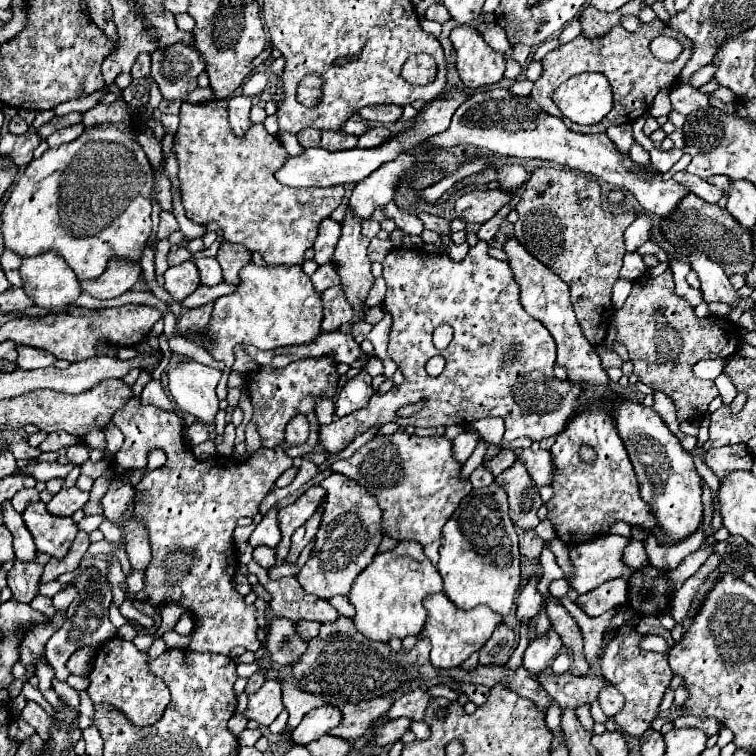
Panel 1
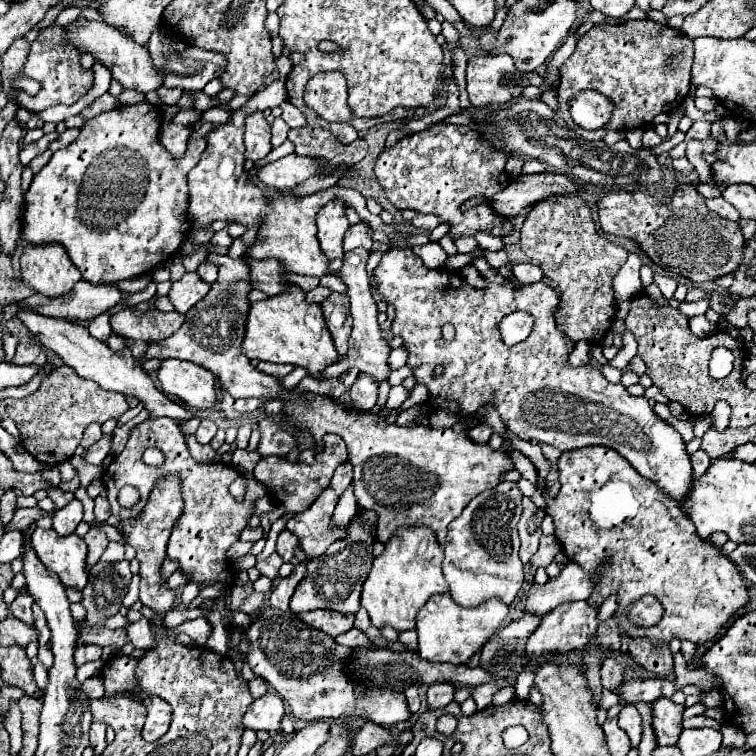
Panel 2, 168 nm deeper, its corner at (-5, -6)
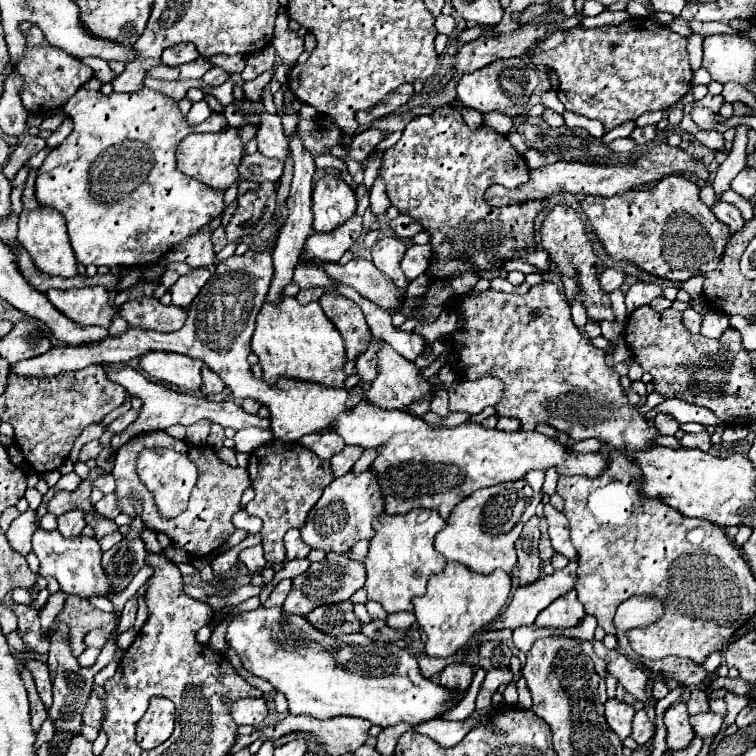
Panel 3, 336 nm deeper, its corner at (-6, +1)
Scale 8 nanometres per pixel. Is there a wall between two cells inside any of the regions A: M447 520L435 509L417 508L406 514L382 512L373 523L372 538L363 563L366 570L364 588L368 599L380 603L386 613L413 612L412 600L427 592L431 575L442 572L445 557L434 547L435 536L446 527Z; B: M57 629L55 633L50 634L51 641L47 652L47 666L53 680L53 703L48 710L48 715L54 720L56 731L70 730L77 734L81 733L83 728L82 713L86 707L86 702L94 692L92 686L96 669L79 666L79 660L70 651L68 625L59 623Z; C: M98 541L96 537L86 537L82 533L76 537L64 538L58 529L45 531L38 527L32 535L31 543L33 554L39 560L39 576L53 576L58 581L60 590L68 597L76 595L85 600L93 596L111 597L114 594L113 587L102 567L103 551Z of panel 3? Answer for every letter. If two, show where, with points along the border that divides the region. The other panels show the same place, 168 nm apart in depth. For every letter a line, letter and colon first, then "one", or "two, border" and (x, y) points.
A: one
B: one
C: one

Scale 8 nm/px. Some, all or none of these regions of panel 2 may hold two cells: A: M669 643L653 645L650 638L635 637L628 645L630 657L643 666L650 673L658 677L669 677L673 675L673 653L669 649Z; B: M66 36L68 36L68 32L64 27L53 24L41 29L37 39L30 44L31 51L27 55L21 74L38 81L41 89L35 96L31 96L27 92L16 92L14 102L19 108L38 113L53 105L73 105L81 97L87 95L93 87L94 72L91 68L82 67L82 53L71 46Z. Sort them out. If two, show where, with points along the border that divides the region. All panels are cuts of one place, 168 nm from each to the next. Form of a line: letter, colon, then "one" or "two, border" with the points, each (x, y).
A: one
B: one

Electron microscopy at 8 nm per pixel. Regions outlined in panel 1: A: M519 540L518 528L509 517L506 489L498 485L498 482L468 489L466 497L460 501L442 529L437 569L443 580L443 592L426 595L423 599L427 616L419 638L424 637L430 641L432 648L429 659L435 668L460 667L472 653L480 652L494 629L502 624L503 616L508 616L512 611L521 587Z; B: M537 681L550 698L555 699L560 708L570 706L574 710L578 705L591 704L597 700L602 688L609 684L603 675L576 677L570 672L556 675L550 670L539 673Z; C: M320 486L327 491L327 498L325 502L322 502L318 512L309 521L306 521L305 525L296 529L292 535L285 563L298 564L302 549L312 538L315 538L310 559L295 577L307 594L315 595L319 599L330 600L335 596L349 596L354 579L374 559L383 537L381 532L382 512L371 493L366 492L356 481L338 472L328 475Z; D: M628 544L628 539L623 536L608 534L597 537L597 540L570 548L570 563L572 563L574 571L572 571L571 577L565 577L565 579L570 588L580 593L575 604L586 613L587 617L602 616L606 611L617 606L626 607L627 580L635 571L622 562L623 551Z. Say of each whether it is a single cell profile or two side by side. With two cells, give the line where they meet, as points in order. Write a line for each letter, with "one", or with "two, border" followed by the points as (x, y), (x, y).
A: two, border (443, 591), (460, 608), (469, 609), (478, 604), (485, 604), (502, 616)
B: one
C: two, border (325, 502), (320, 520), (315, 537)
D: two, border (626, 580), (623, 577), (606, 580), (591, 590), (580, 594)

